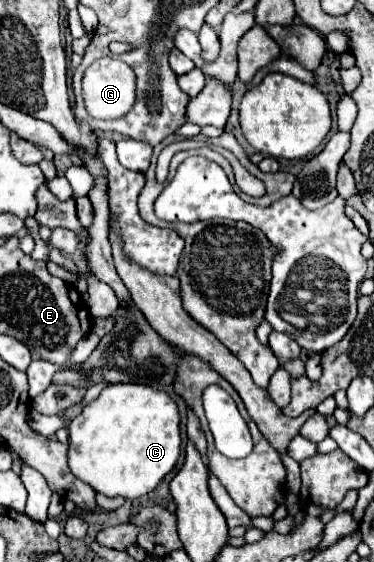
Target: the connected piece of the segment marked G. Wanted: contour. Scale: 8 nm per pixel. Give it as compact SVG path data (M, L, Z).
M110 56L96 60L84 72L82 88L84 88L84 104L86 104L88 114L94 118L102 118L102 120L124 116L132 108L132 102L136 100L136 86L134 86L132 68L128 64L124 64L122 60L110 58Z

